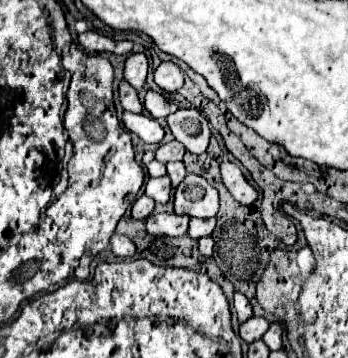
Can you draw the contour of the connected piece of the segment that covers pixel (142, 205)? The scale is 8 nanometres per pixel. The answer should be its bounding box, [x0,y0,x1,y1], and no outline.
[132,196,156,220]

